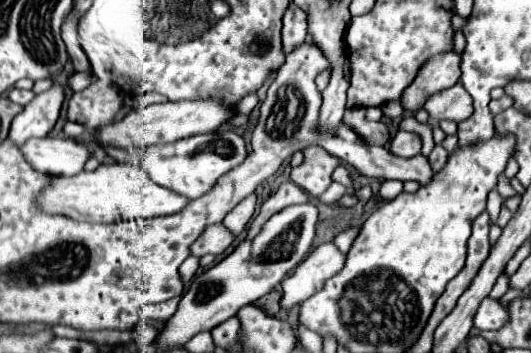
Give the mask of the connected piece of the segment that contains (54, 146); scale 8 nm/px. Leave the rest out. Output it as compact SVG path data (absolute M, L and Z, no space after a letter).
M27 139L21 145L21 153L35 171L51 177L75 175L89 159L85 147L75 139Z

